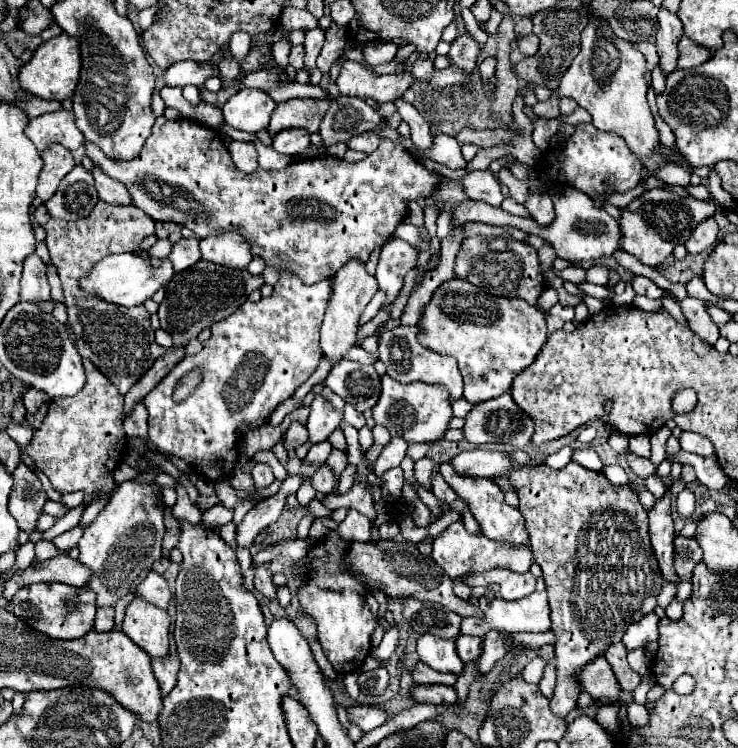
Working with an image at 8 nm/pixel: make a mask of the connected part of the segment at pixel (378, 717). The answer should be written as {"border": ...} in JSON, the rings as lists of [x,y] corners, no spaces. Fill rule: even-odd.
{"border":[[[350,706],[348,720],[354,722],[360,730],[368,732],[386,722],[386,712],[380,706]]]}

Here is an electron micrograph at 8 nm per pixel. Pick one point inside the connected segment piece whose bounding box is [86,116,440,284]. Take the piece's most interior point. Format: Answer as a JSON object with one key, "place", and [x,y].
{"place":[311,217]}

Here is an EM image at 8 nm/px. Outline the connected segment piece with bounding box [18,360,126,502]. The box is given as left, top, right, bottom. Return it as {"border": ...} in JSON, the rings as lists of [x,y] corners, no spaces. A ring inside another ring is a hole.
{"border":[[[84,360],[86,384],[74,396],[56,398],[56,410],[48,410],[40,428],[34,432],[32,442],[18,446],[22,454],[30,456],[40,472],[44,472],[58,492],[84,490],[84,500],[90,502],[96,490],[112,490],[112,472],[126,450],[126,434],[122,428],[124,396],[118,394],[106,376]]]}

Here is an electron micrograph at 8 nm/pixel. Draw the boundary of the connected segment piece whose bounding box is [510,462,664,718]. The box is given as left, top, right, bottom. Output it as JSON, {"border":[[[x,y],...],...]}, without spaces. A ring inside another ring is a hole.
{"border":[[[570,462],[570,464],[566,464],[560,470],[552,470],[548,466],[524,466],[524,468],[518,468],[518,470],[510,472],[510,482],[516,488],[518,498],[520,498],[520,512],[526,518],[526,530],[528,530],[528,538],[530,538],[530,548],[532,548],[534,560],[540,564],[540,568],[544,572],[548,604],[550,604],[550,618],[552,618],[552,632],[556,634],[554,664],[556,664],[556,670],[558,670],[558,680],[556,680],[554,696],[550,700],[550,708],[552,708],[554,714],[566,718],[566,714],[576,708],[578,694],[582,692],[580,680],[578,680],[578,674],[582,672],[582,668],[586,668],[586,664],[590,664],[590,660],[594,660],[598,656],[604,656],[604,652],[606,652],[606,648],[610,648],[610,644],[616,644],[616,642],[622,640],[622,636],[624,636],[624,632],[626,632],[626,628],[630,624],[638,622],[642,616],[650,614],[656,608],[656,600],[658,600],[658,594],[660,594],[660,590],[664,586],[664,580],[662,580],[662,572],[658,568],[658,560],[656,560],[652,544],[650,544],[646,510],[640,504],[636,492],[630,490],[628,486],[614,486],[614,484],[610,484],[610,480],[602,472],[588,470],[588,468],[584,468],[584,466],[576,464],[576,462]]]}

